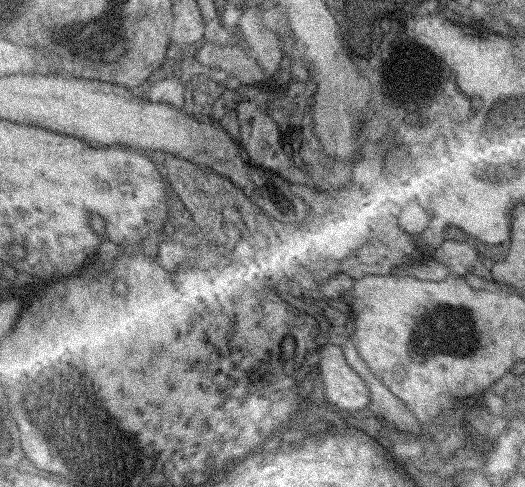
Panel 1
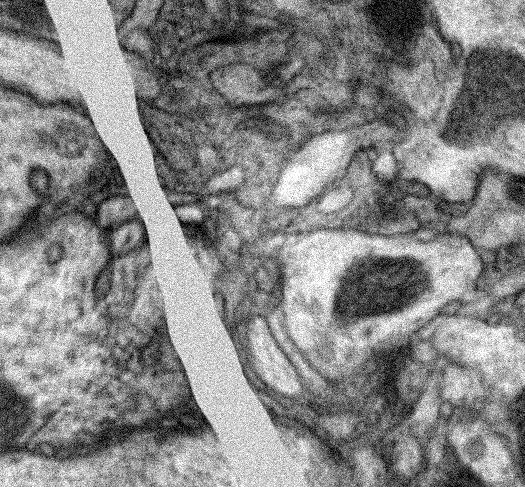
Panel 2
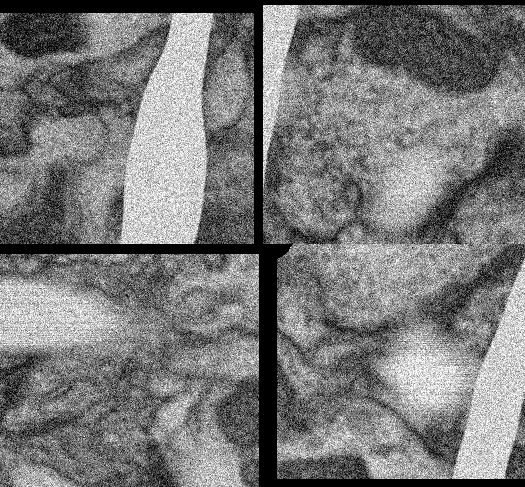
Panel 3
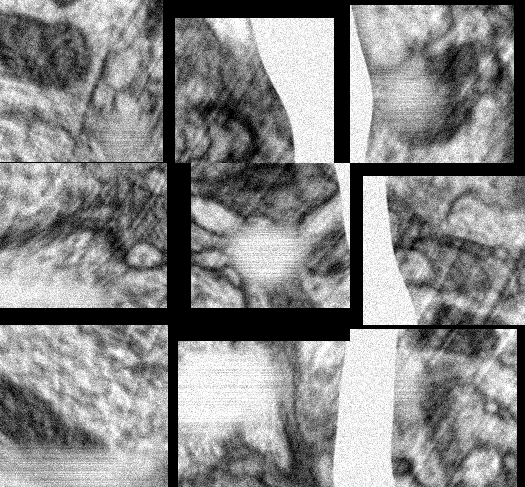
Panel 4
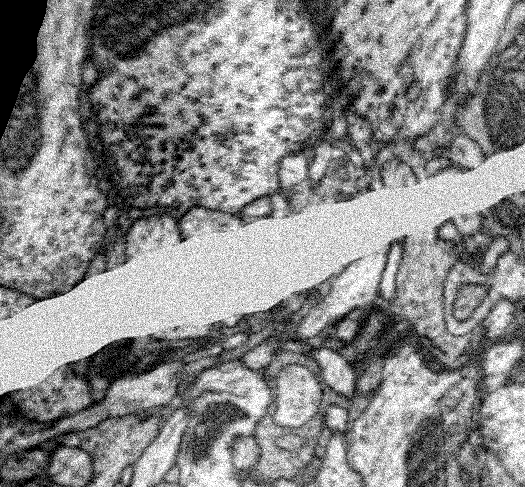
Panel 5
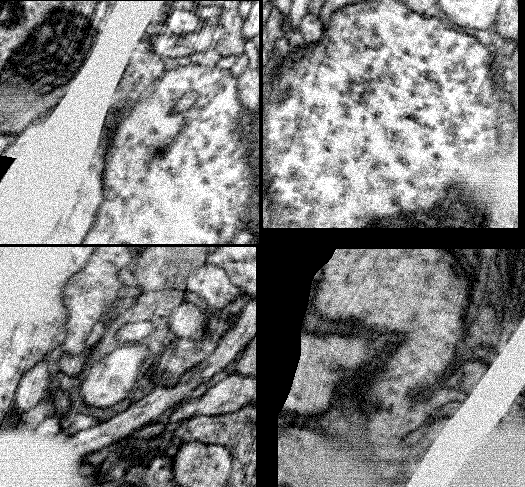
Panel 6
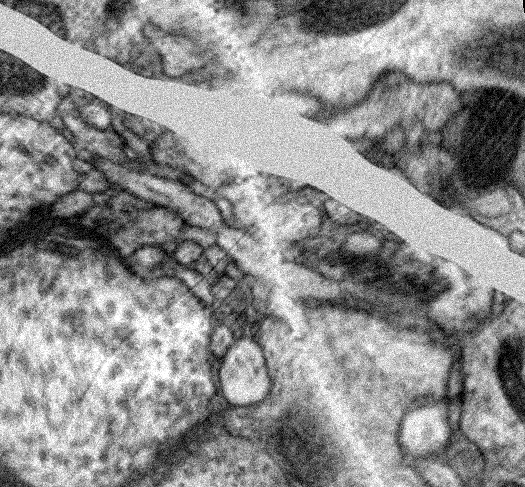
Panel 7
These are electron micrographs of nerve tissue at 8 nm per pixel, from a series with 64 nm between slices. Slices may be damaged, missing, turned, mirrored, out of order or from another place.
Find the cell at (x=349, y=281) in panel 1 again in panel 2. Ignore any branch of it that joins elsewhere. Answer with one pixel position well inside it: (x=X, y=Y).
(x=268, y=245)

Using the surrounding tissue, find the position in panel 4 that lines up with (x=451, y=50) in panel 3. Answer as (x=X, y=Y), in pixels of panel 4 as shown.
(x=18, y=416)

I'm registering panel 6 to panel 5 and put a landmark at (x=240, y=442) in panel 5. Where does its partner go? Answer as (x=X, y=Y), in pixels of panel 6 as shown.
(x=181, y=324)

